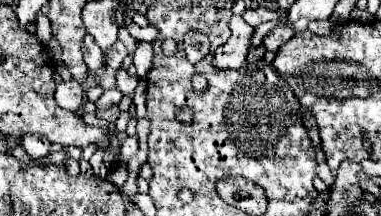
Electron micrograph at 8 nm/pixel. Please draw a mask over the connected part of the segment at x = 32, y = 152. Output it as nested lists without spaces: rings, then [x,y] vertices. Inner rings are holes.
[[[24,135],[22,147],[34,159],[42,159],[50,153],[50,141],[44,135]]]

